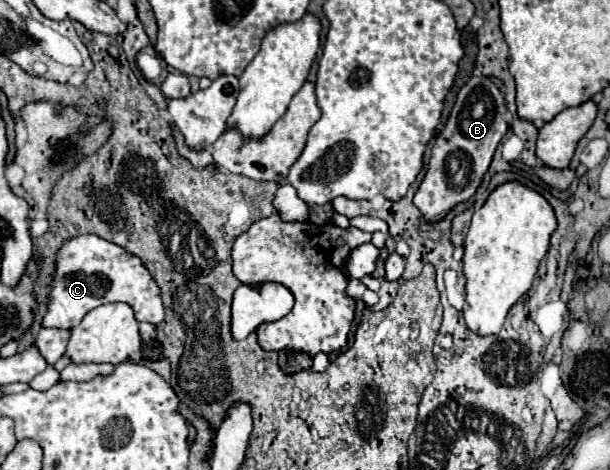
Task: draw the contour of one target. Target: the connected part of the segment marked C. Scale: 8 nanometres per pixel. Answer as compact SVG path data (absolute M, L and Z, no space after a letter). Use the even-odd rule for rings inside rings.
M91 234L65 240L55 254L55 276L51 282L47 314L41 318L41 326L65 330L75 328L89 310L109 302L129 304L139 322L163 322L159 286L151 280L151 274L143 268L143 262L137 256L127 256L127 252L123 252L117 244Z

